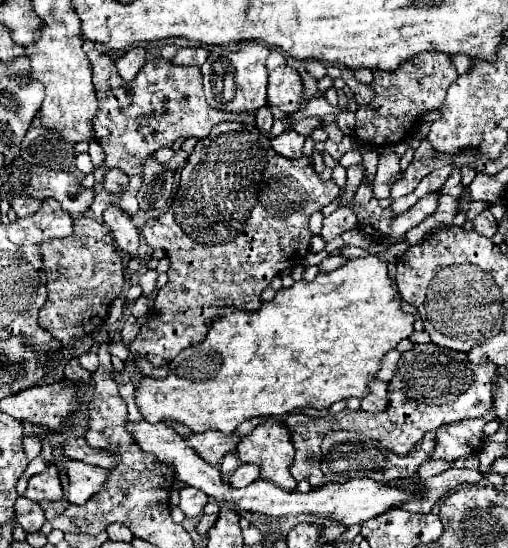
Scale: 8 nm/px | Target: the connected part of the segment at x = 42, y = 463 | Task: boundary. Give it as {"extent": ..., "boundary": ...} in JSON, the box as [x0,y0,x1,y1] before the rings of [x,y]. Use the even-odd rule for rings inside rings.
{"extent":[17,456,51,496],"boundary":[[[43,456],[33,458],[33,460],[29,462],[27,470],[21,474],[21,478],[19,478],[19,482],[17,482],[17,494],[19,494],[19,496],[23,496],[23,494],[25,494],[25,488],[27,488],[29,478],[31,478],[31,476],[35,476],[35,474],[39,474],[39,472],[43,472],[43,470],[47,470],[47,466],[49,466],[49,464],[51,464],[51,462],[47,462]]]}

